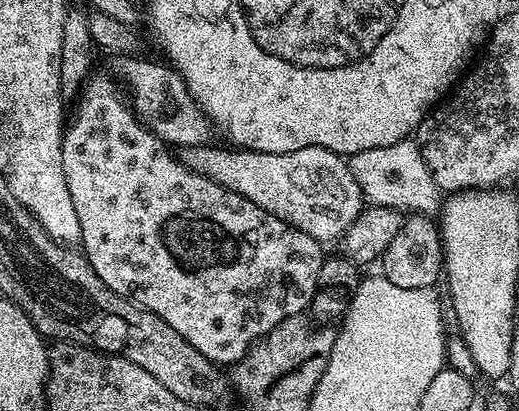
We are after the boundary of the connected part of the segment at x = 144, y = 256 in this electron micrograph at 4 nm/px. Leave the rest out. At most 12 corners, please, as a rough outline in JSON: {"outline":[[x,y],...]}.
{"outline":[[110,74],[63,132],[101,281],[233,365],[316,239],[193,173]]}

